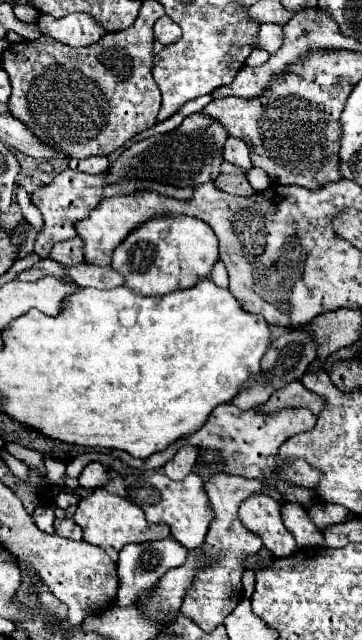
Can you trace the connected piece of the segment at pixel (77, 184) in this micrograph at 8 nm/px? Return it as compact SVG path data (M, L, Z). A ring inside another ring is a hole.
M65 169L63 173L59 173L49 185L37 189L31 195L33 205L41 211L43 215L43 229L39 231L37 239L35 239L35 247L33 251L39 257L49 257L49 249L65 239L71 239L77 235L75 231L75 223L85 219L89 215L91 209L97 207L97 203L105 197L113 197L113 195L125 195L129 191L149 189L152 191L161 191L165 195L177 197L179 200L187 200L192 197L193 188L179 188L173 185L165 185L165 183L157 183L153 181L131 180L131 181L117 181L117 183L107 183L107 173L99 173L99 175L85 175L73 169Z

